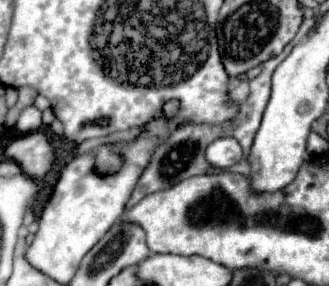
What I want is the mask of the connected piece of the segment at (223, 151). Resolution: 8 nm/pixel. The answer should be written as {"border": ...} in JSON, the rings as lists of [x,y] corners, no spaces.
{"border":[[[224,137],[224,139],[216,139],[208,149],[206,149],[206,159],[210,161],[210,165],[220,167],[220,169],[230,169],[232,165],[236,165],[242,159],[242,147],[236,139],[232,137]]]}

